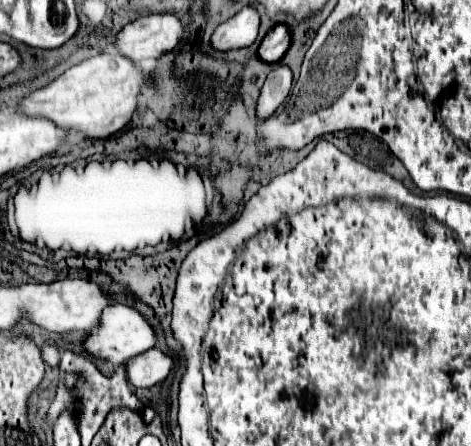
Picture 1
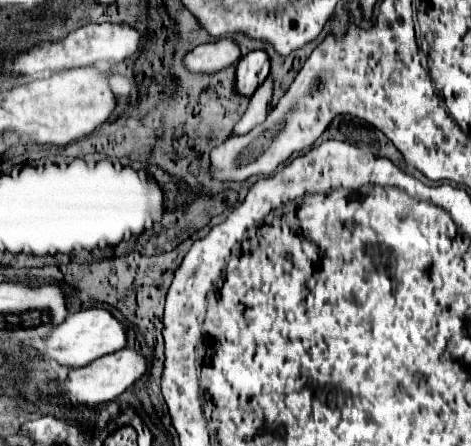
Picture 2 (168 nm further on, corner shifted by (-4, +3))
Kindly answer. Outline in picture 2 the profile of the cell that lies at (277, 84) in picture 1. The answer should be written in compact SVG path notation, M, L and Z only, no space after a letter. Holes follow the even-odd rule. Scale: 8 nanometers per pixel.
M267 78L257 88L257 92L253 94L253 98L249 100L249 108L243 114L243 118L235 124L235 128L233 128L235 136L243 136L243 134L251 132L257 124L265 122L265 118L267 118L267 114L271 110L271 92L273 92L273 80Z

